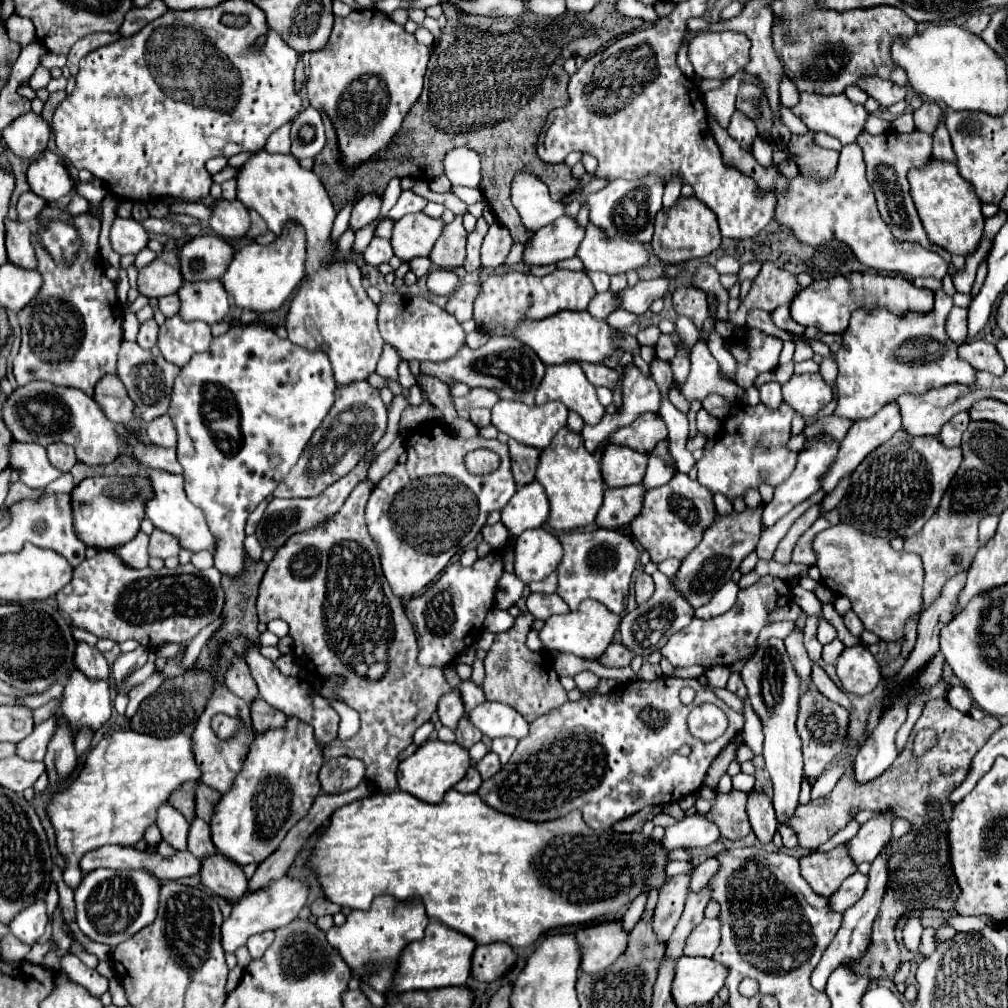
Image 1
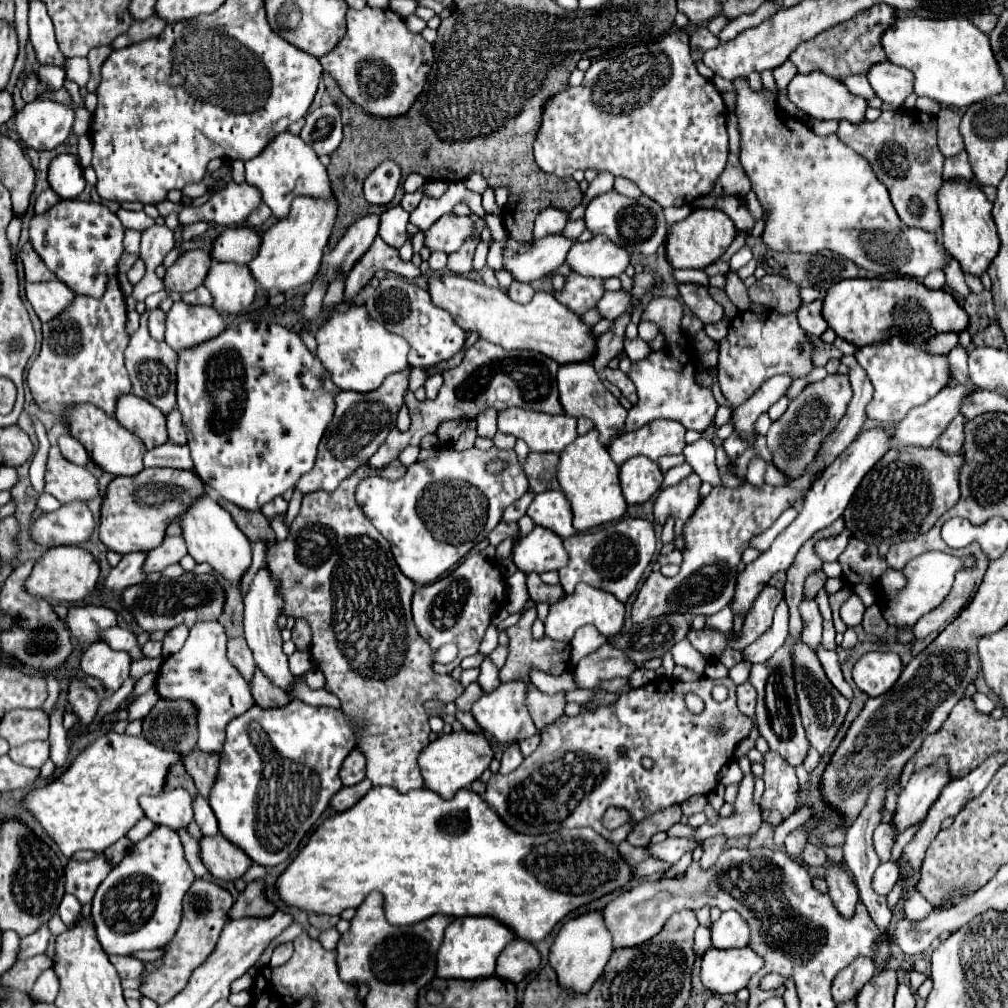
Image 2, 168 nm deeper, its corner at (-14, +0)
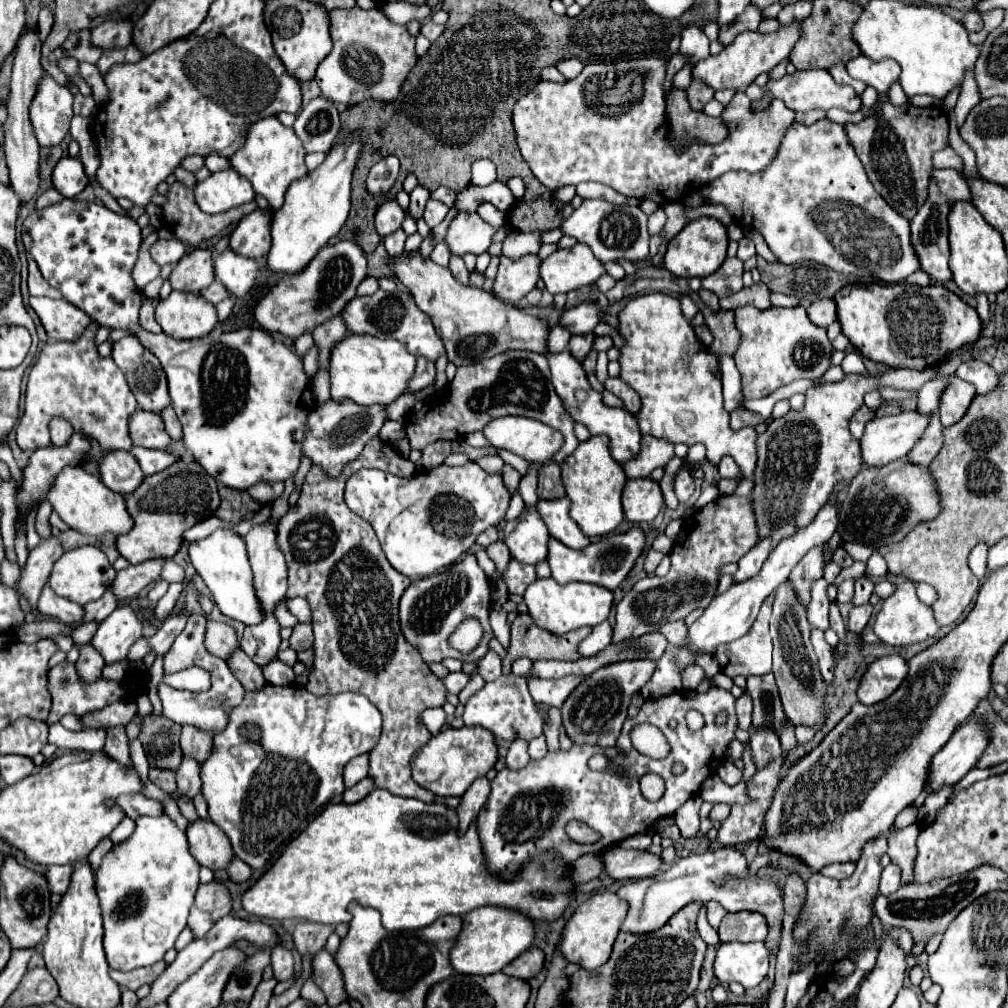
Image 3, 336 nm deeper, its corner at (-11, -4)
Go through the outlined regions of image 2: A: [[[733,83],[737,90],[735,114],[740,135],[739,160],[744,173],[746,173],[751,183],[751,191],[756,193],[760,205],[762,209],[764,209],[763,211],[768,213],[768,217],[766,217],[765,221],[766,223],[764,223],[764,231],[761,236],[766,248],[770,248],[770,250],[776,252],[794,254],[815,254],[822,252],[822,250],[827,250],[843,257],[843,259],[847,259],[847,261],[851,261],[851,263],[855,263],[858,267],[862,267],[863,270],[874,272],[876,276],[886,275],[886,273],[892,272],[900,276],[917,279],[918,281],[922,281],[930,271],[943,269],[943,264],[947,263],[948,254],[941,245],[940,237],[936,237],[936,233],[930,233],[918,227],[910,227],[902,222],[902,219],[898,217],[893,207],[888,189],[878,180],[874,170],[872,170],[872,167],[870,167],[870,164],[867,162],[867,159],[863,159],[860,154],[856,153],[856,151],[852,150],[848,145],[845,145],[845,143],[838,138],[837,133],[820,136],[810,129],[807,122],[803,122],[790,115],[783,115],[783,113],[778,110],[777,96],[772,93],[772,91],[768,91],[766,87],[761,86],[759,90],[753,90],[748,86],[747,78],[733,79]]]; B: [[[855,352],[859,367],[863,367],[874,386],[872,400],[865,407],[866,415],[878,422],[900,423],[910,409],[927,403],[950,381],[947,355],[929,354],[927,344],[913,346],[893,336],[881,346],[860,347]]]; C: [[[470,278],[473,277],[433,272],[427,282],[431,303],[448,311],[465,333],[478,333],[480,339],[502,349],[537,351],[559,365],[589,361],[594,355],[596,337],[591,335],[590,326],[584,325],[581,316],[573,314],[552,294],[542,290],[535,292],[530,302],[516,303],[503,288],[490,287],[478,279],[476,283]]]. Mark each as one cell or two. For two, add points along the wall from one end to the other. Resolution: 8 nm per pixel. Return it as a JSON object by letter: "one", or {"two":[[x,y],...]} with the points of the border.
{"A":"one","B":"one","C":"one"}

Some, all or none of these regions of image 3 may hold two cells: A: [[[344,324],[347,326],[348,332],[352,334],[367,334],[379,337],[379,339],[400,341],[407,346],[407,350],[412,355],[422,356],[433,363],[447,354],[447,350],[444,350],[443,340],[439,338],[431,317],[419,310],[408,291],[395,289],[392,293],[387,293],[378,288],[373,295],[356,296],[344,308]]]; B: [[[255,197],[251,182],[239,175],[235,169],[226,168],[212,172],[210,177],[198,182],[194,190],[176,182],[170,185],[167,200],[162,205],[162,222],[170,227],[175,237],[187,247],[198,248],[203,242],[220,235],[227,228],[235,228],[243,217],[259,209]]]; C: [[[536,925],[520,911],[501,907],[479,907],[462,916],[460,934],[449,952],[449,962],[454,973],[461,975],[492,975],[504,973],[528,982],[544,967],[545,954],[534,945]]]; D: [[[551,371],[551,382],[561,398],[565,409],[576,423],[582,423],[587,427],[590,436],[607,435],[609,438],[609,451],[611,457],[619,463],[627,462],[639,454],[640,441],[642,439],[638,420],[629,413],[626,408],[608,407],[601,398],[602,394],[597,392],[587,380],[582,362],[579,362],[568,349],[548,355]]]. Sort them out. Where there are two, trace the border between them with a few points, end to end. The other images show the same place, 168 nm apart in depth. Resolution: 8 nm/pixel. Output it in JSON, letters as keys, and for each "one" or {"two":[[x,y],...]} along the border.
{"A":"one","B":{"two":[[194,190],[196,204],[210,213],[254,201]]},"C":{"two":[[533,945],[509,962],[502,971]]},"D":"one"}

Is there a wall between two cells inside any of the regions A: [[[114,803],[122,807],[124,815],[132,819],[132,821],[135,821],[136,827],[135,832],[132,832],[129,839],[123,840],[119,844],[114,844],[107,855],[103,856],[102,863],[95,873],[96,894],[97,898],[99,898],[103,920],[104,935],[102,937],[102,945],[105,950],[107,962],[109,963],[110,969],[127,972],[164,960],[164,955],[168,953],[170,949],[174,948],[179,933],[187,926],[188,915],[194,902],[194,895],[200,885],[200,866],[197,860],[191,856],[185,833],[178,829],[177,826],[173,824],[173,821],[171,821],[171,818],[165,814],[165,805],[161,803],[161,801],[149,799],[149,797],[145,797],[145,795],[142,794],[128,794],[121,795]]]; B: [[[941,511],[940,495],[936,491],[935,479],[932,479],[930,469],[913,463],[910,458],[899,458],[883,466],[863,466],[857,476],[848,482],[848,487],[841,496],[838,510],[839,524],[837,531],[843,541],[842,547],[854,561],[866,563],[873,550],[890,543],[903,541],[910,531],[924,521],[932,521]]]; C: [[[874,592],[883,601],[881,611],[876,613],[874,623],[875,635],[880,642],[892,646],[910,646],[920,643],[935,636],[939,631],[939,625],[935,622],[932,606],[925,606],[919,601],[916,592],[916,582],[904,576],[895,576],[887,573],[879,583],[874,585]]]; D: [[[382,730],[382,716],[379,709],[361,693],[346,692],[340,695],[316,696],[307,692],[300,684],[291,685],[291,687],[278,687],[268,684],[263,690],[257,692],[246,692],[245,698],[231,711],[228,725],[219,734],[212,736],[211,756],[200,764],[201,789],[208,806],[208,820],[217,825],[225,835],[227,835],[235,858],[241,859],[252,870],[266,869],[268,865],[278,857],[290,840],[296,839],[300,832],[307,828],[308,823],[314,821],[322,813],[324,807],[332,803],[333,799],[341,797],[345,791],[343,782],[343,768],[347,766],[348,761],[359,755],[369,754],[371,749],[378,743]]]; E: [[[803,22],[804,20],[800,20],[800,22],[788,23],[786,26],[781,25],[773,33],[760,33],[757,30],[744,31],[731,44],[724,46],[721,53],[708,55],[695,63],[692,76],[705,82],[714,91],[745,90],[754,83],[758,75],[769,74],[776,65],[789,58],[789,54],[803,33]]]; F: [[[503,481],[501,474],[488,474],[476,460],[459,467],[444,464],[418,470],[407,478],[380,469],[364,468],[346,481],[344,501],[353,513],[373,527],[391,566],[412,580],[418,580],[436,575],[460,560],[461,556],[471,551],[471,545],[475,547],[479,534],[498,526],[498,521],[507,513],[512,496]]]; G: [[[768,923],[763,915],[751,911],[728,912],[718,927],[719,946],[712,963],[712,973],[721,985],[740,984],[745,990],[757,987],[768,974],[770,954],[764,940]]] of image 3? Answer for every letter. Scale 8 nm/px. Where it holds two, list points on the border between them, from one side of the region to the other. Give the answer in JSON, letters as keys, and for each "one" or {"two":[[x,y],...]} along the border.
{"A":{"two":[[164,814],[144,815],[135,821]]},"B":{"two":[[845,542],[867,544],[872,550]]},"C":{"two":[[883,579],[888,580],[894,586],[894,591],[883,599]]},"D":"one","E":"one","F":"one","G":{"two":[[763,942],[732,941],[720,943]]}}

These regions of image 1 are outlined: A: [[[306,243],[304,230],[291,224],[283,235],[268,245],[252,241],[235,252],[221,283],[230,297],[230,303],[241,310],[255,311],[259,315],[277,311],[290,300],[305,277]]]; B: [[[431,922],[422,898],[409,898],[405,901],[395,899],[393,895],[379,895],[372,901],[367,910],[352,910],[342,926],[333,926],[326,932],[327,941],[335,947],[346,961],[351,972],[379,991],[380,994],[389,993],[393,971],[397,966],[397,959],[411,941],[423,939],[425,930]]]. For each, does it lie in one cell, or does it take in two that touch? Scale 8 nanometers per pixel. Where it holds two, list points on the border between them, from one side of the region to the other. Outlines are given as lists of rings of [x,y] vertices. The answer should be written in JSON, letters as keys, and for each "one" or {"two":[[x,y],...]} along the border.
{"A":"one","B":"one"}

